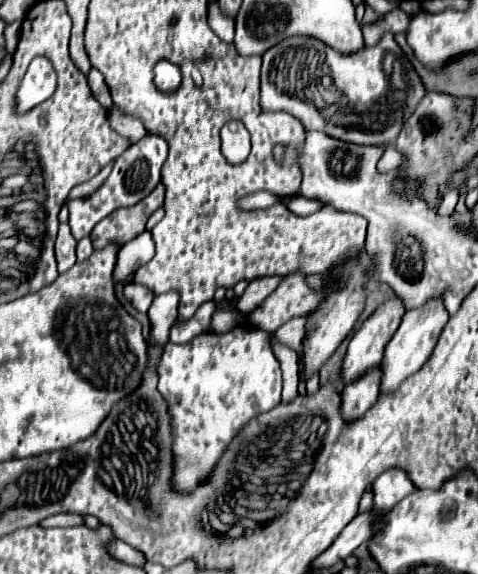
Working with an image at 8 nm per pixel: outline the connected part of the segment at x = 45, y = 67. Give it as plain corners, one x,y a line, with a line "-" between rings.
36,57
20,83
20,93
26,95
18,95
18,111
24,113
30,107
46,101
54,93
54,89
56,89
56,73
50,61
45,57

